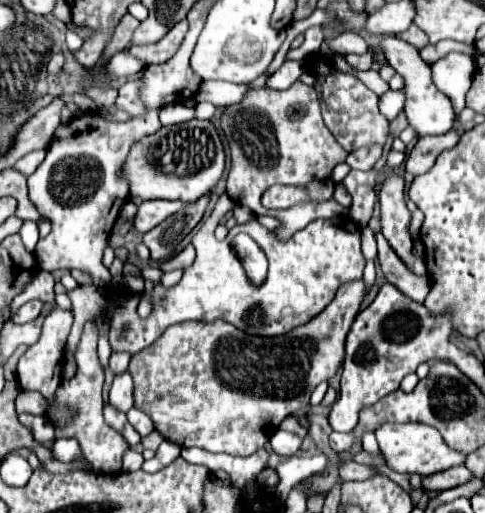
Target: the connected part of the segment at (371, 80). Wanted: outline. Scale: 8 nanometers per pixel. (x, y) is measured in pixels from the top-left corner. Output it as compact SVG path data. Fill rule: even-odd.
M349 68L353 74L359 74L359 78L361 78L361 82L369 88L369 90L373 90L377 96L381 96L381 94L385 94L387 90L389 90L389 84L379 76L379 72L375 72L375 70L367 70L367 72L357 72L357 70L353 70L353 68Z

